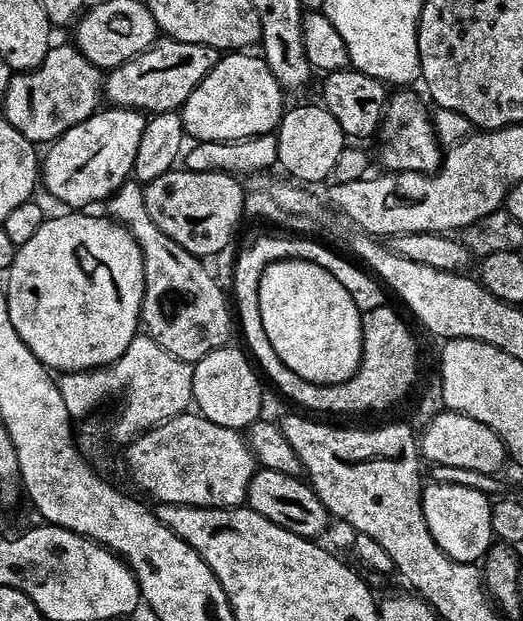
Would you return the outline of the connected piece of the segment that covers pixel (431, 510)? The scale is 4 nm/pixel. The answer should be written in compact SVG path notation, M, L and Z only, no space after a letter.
M433 482L422 489L421 507L435 544L439 544L439 548L443 548L443 552L447 552L451 560L480 563L488 554L489 547L494 545L491 528L493 502L490 495L475 488L463 488L463 484Z

